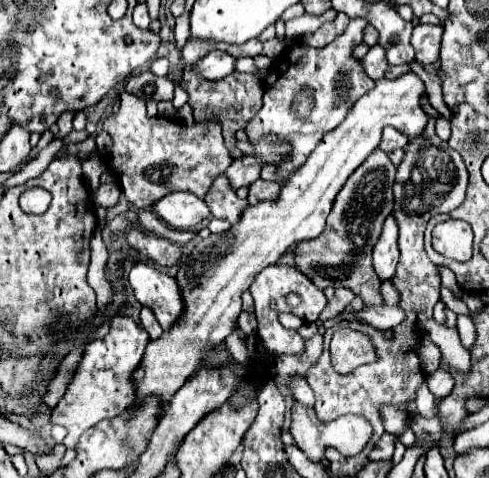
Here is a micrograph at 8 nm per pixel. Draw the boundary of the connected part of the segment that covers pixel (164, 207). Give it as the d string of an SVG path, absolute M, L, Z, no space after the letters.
M191 192L167 194L167 198L153 204L153 210L161 220L177 230L189 230L211 216L207 202Z

